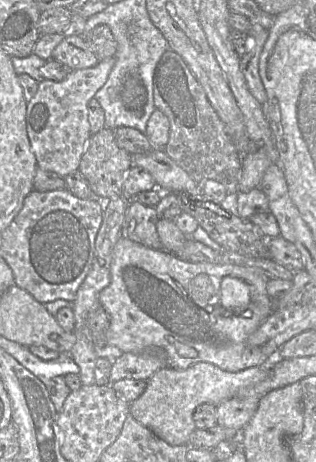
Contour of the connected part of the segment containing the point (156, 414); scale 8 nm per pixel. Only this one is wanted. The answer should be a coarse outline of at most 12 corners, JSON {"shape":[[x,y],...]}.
{"shape":[[208,362],[162,368],[130,415],[186,445],[199,405],[264,380],[269,365],[227,372]]}

